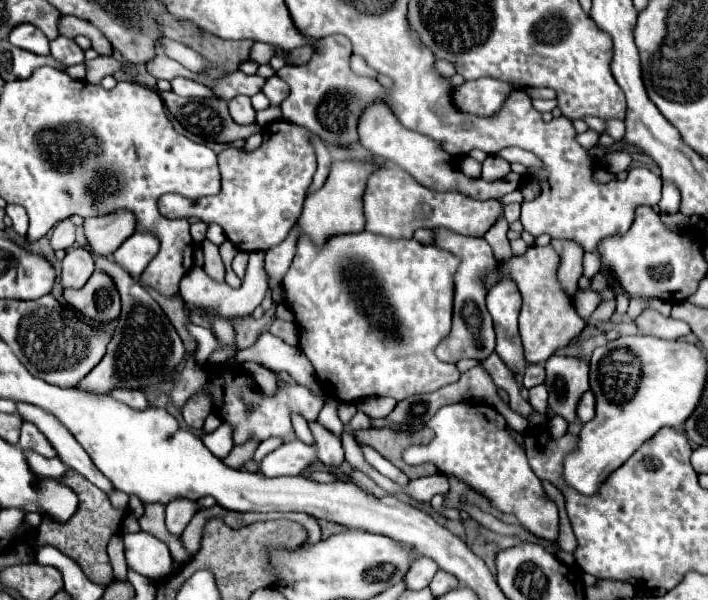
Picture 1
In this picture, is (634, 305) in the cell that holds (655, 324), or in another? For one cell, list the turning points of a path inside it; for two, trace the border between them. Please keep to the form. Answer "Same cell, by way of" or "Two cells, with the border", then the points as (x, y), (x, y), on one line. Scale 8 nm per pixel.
Two cells, with the border (632, 322), (634, 322), (645, 310), (654, 310), (655, 312), (659, 312), (659, 314), (662, 314), (663, 316), (670, 317)

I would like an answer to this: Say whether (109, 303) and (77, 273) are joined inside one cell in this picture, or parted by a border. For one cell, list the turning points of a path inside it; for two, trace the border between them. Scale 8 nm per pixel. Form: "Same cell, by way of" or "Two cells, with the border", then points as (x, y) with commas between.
Two cells, with the border (65, 291), (68, 291), (68, 289), (82, 288), (82, 285), (85, 285), (89, 281), (89, 278), (93, 275), (93, 272), (95, 271)

